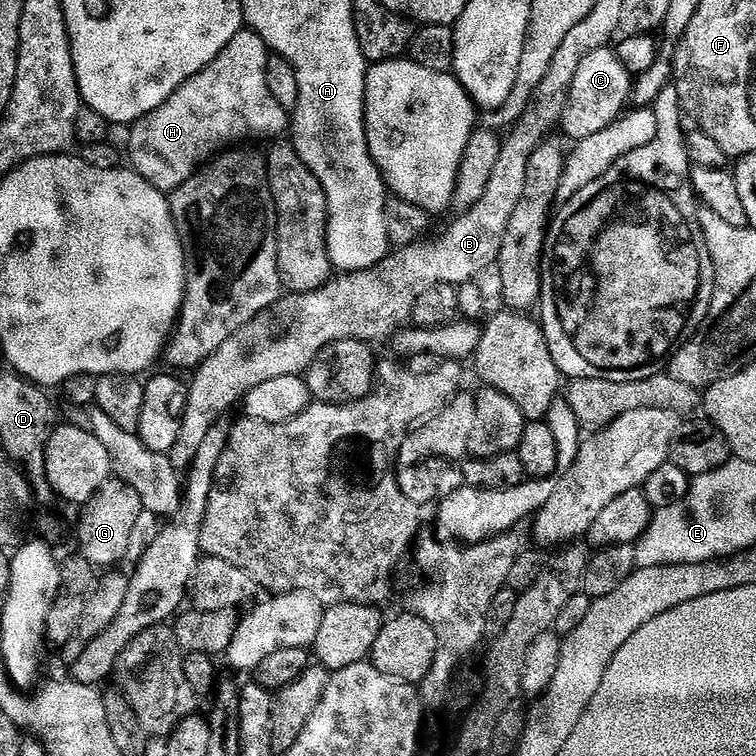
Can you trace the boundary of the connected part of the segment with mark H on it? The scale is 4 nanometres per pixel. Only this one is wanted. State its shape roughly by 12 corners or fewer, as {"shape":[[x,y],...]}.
{"shape":[[239,32],[131,125],[131,167],[181,188],[222,146],[283,137],[269,55]]}

